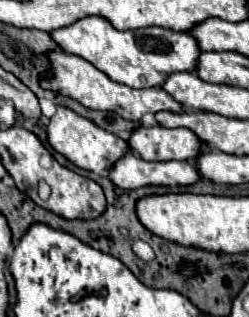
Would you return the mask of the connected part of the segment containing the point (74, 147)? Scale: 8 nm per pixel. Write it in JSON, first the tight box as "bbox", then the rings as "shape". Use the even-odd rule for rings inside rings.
{"bbox":[48,107,130,173],"shape":[[[56,107],[56,113],[48,125],[48,141],[70,163],[74,163],[76,167],[86,169],[86,171],[94,171],[94,173],[108,171],[118,159],[122,159],[124,155],[130,153],[128,141],[120,139],[118,135],[114,135],[110,131],[100,129],[94,121],[88,121],[86,117],[80,117],[66,107]]]}

